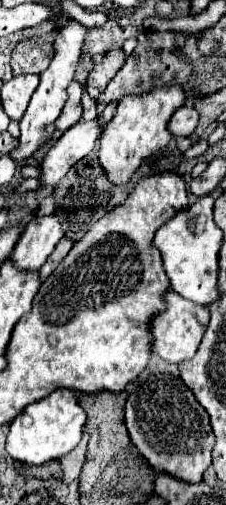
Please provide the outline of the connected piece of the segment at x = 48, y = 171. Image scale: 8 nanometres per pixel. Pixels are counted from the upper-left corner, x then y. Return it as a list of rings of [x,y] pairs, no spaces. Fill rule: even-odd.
[[[98,117],[92,121],[80,121],[70,127],[48,151],[44,163],[40,165],[42,185],[56,185],[72,165],[84,159],[92,149],[96,139],[102,135],[106,123]]]

